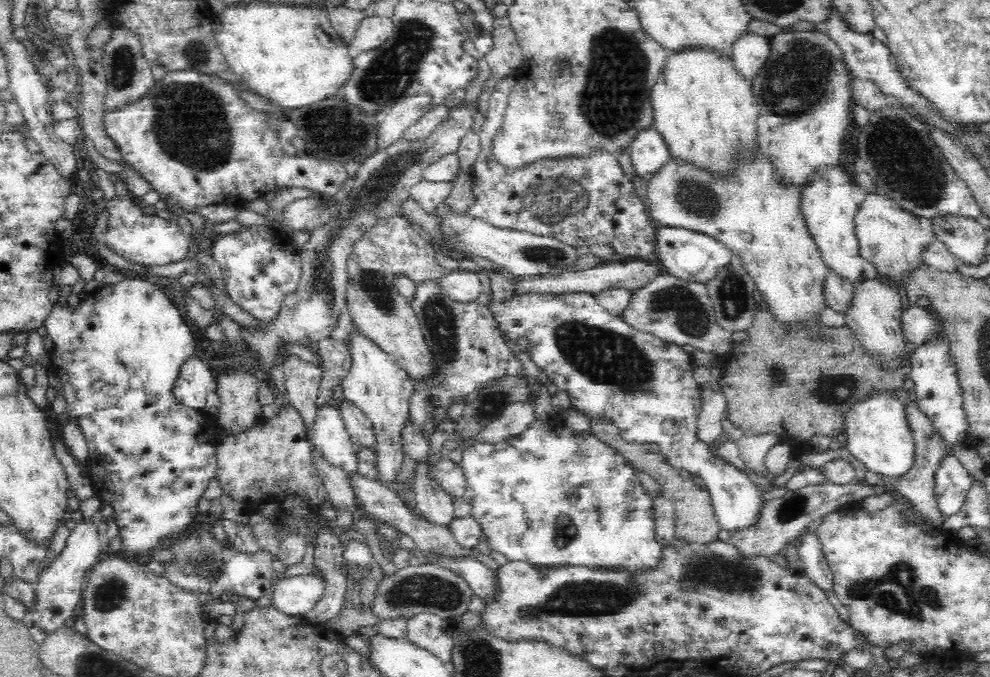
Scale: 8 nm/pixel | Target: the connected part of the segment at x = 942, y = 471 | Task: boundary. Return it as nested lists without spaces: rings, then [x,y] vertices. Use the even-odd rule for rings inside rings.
[[[946,454],[935,474],[935,497],[944,516],[955,515],[964,504],[972,478],[953,454]]]

